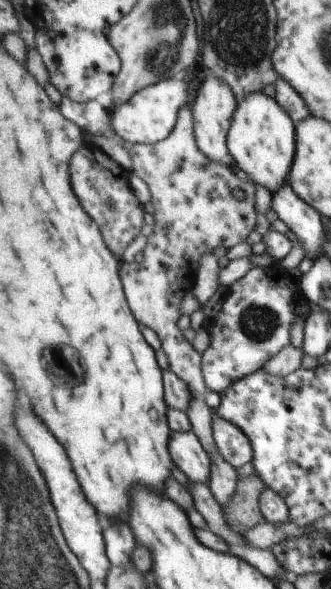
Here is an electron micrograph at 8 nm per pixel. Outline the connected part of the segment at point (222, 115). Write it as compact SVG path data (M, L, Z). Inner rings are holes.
M219 76L213 77L200 83L196 93L194 104L194 132L197 137L198 146L211 159L217 160L221 164L235 164L234 157L228 147L228 133L235 110L238 109L238 102L232 87Z

